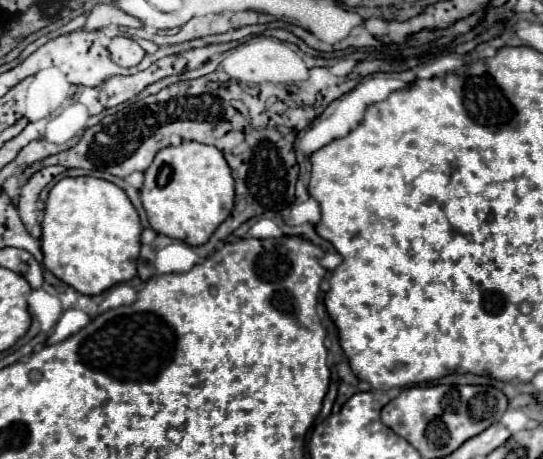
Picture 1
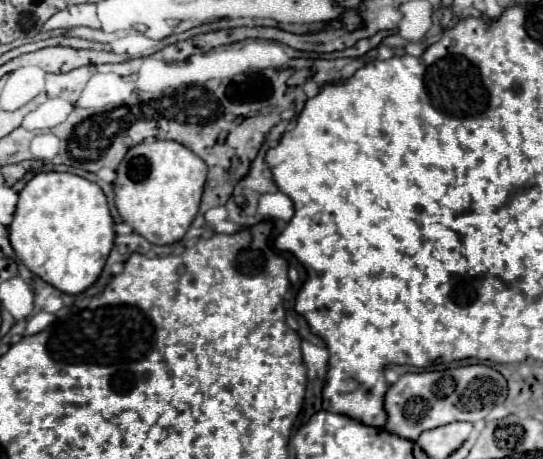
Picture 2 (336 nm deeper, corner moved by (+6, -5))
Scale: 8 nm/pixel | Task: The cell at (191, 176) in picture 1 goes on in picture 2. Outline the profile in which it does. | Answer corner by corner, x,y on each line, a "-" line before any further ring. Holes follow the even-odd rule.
178,141
140,143
126,153
116,173
116,209
124,223
154,245
172,245
186,235
200,209
208,173
208,165
194,151

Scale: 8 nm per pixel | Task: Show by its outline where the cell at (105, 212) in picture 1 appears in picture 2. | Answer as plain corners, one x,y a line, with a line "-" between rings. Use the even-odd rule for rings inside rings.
54,171
38,173
26,183
8,231
20,261
34,275
68,295
84,293
98,281
116,237
104,191
84,177

